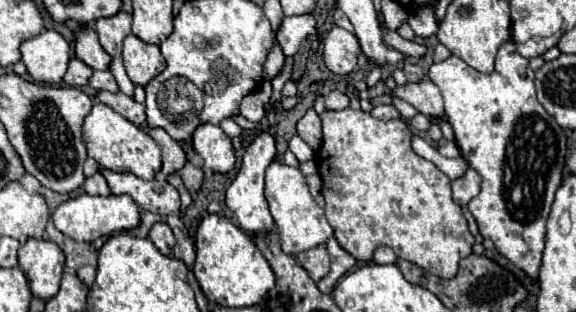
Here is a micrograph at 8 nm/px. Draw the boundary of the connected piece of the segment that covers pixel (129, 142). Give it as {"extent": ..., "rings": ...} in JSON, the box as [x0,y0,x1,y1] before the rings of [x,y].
{"extent":[83,103,161,179],"rings":[[[95,103],[91,113],[85,117],[83,143],[87,147],[87,155],[105,169],[133,173],[141,179],[153,179],[161,169],[161,147],[151,139],[151,135],[103,103]]]}

